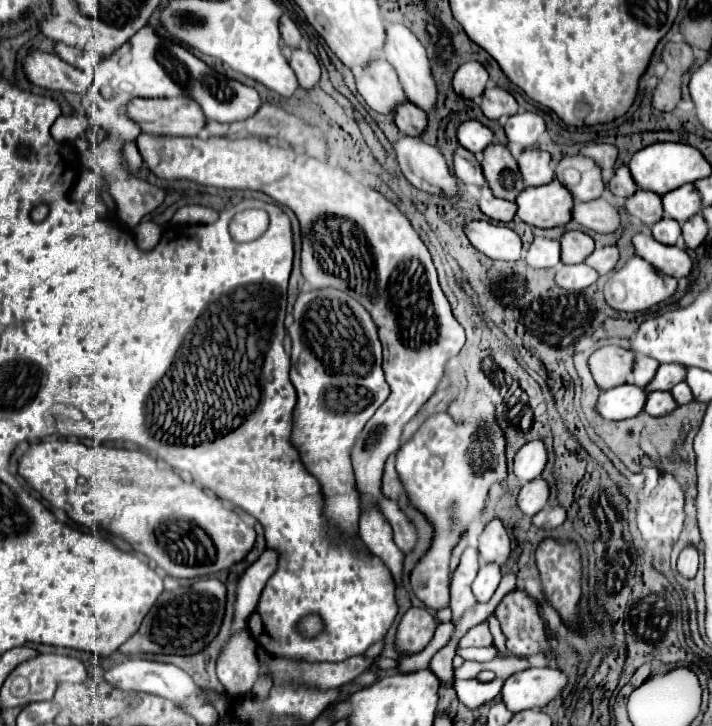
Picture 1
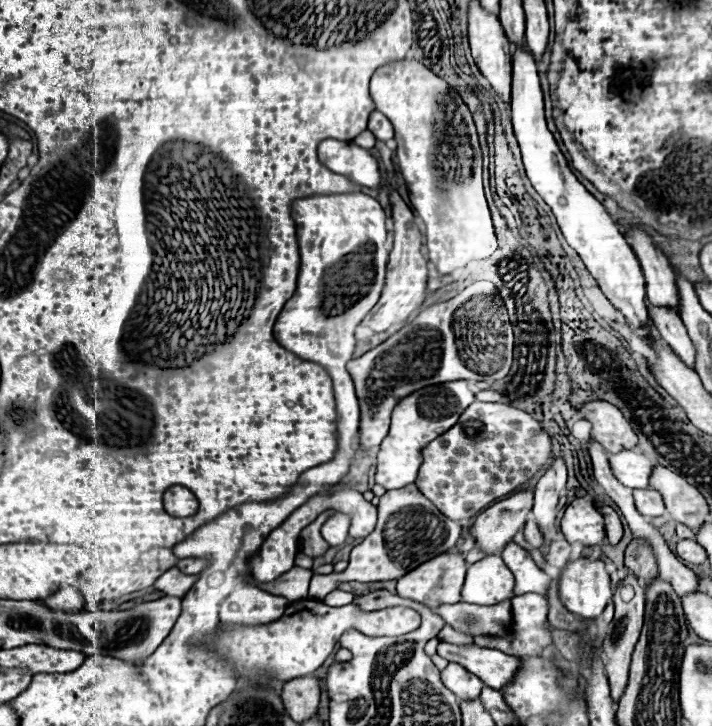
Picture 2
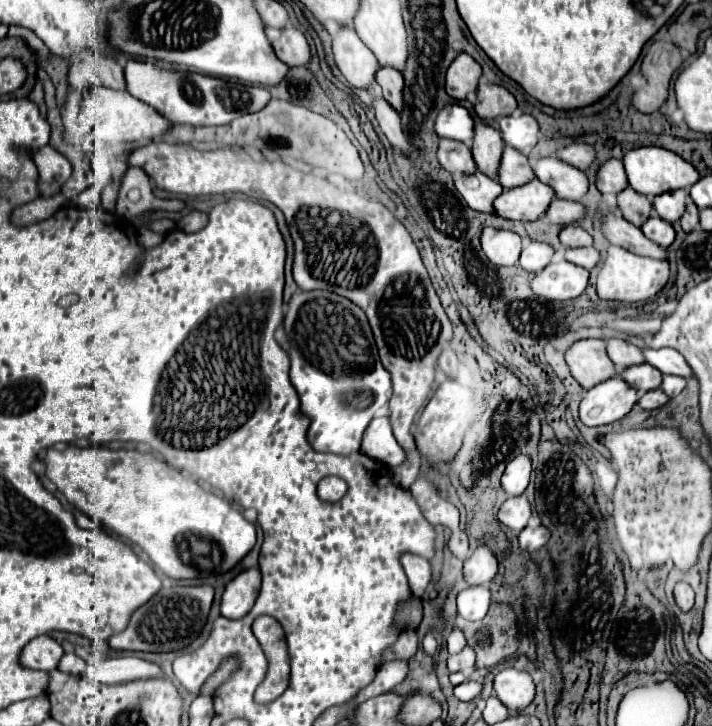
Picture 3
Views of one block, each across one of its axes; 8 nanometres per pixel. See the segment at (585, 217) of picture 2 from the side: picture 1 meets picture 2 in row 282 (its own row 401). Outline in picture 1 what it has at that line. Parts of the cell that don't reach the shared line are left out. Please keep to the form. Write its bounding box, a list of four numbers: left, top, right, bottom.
[596,384,646,420]

